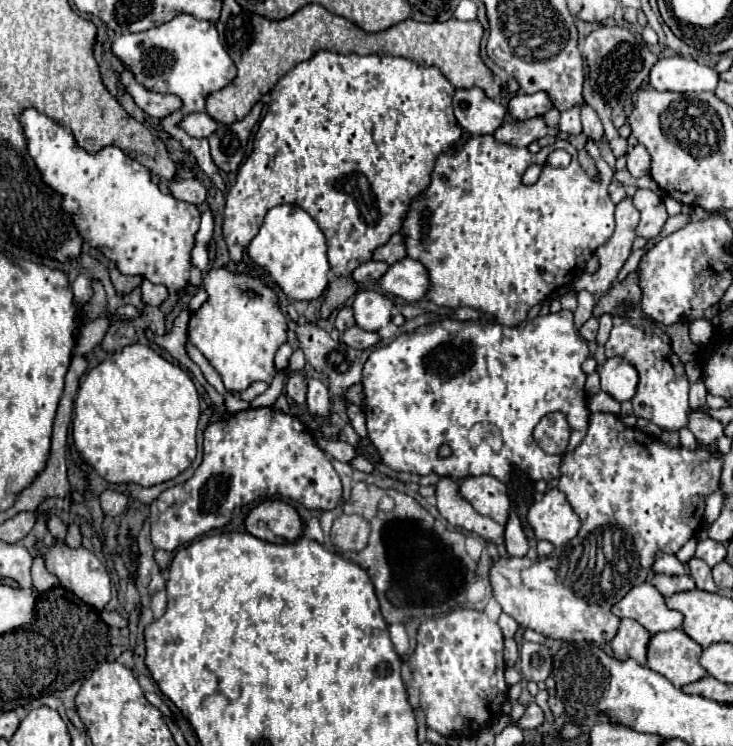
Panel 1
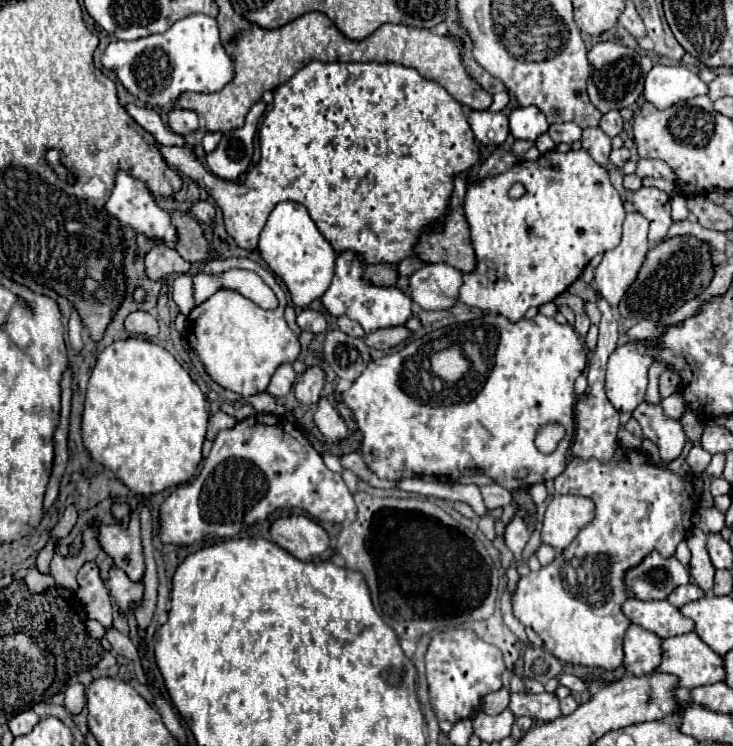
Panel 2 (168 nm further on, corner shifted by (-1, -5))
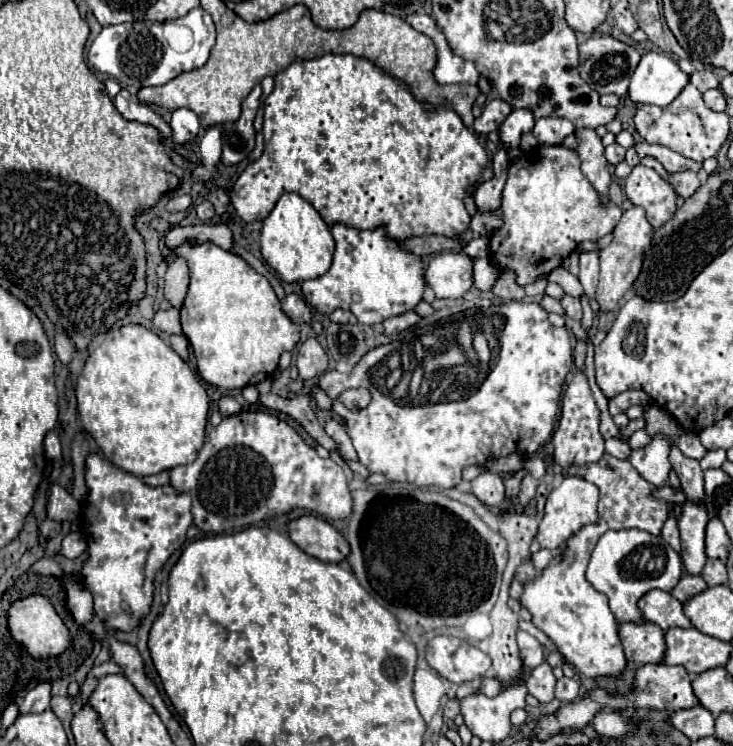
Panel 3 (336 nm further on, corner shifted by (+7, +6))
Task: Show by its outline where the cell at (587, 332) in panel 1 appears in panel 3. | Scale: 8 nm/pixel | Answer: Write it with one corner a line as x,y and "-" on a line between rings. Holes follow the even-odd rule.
565,296
565,298
561,300
561,306
563,306
563,310
565,310
565,314
567,314
569,318
581,320
581,302
579,302
579,298

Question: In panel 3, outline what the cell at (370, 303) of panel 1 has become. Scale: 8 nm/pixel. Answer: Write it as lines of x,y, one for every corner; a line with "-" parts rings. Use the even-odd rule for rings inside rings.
343,224
331,226
335,238
333,264
327,274
301,284
303,298
321,314
331,314
337,308
351,310
359,324
379,324
385,318
399,316
413,310
421,302
421,294
427,288
423,280
423,264
419,256
413,256
397,246
395,240
387,240
379,230
357,230

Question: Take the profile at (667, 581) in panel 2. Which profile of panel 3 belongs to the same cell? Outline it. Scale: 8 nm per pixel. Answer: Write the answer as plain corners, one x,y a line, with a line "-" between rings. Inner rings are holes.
607,530
589,560
587,580
593,588
609,598
609,608
619,622
641,622
637,608
639,596
659,588
671,590
681,578
681,556
661,538
641,530

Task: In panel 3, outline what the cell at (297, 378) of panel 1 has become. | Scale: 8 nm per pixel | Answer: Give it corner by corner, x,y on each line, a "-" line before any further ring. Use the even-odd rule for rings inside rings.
315,338
305,340
299,346
299,354
297,354
297,370
299,370
299,378
301,380
311,380
321,376
327,370
327,354
321,348
321,344

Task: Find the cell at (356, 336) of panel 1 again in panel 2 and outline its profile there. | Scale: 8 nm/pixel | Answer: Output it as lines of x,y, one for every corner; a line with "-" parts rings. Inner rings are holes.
399,325
399,327
389,327
389,329
379,329
379,331
373,331
365,337
365,343
369,347
375,347
375,349
391,349
399,343
403,343
407,337
411,335
411,331
405,327
405,325

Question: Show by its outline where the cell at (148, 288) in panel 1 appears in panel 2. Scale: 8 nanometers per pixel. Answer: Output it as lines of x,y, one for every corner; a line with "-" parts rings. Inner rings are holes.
159,245
147,253
145,267
149,279
157,281
161,277
167,277
167,273
187,273
191,269
191,263
185,261
175,249

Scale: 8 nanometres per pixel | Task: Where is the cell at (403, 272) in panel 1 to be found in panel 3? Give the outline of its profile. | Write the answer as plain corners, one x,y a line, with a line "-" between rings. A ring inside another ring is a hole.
465,252
437,254
425,266
425,282
437,298
461,298
471,286
473,260

